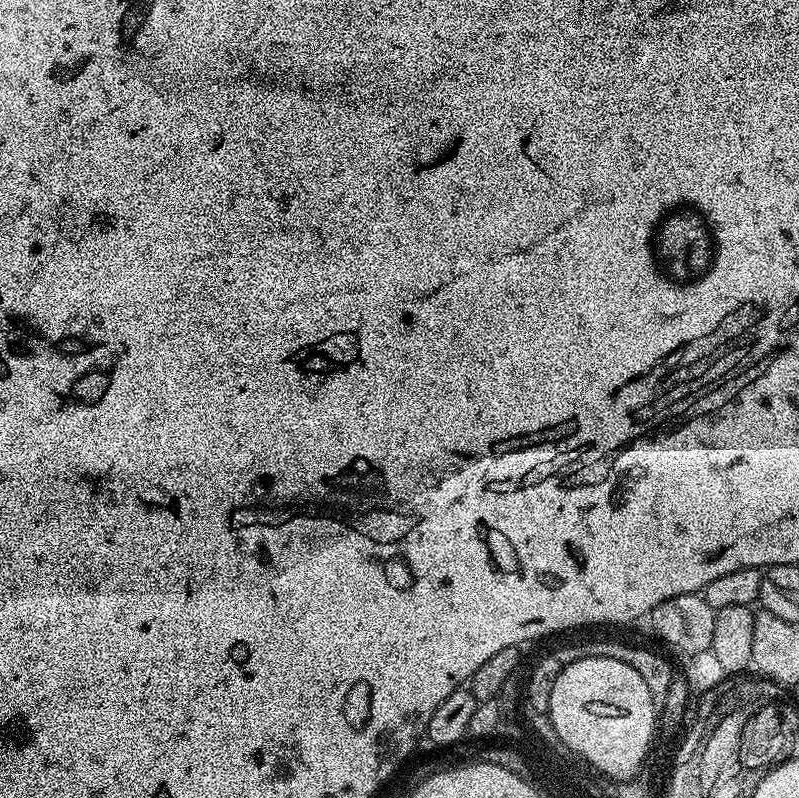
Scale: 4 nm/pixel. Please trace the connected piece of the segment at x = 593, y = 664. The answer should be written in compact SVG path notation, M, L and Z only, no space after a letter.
M591 656L590 658L582 658L578 662L570 662L560 670L557 681L554 682L554 688L548 695L546 717L552 723L554 730L558 734L558 738L560 738L570 750L580 755L588 764L600 768L608 768L615 772L631 770L631 768L636 768L638 754L644 753L644 736L650 735L644 732L644 722L650 722L650 720L644 720L644 716L642 716L642 692L636 692L636 690L634 690L634 682L636 682L635 673L626 670L624 664L618 662L616 658L598 658L597 656Z

